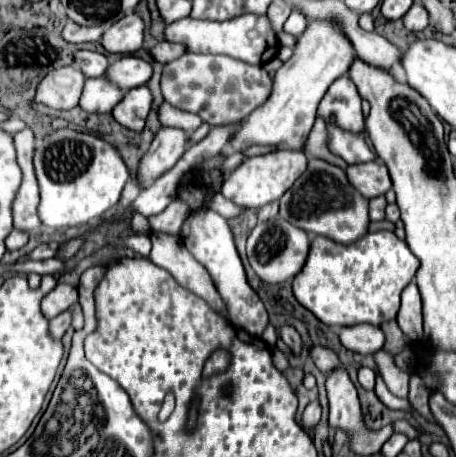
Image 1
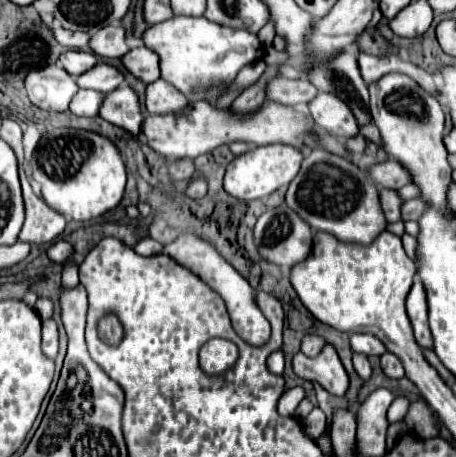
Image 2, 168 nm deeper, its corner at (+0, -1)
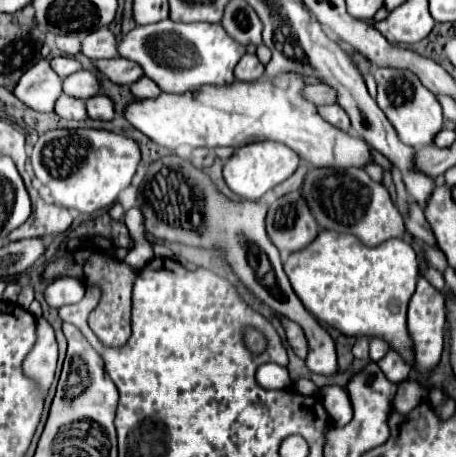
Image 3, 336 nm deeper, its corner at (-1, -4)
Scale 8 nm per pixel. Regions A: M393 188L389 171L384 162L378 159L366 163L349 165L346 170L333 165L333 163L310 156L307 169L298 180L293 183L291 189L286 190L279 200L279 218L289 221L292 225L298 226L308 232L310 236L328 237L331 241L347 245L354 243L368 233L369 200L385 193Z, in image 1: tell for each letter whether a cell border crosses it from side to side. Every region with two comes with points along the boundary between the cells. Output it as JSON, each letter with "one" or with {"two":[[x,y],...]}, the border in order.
{"A":{"two":[[346,170],[345,174],[349,182],[369,199]]}}

